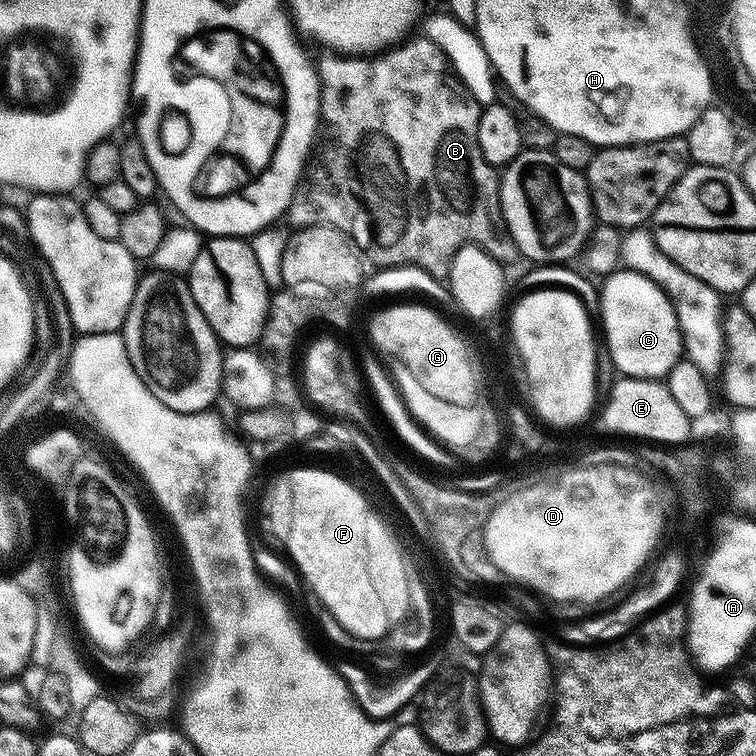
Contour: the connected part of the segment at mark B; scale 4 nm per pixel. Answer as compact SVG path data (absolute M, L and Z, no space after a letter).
M427 38L412 39L405 39L371 58L357 58L352 54L324 54L328 56L321 58L320 64L318 63L320 120L323 127L324 124L328 127L328 141L325 142L324 149L320 153L317 151L307 161L302 179L296 185L292 201L288 203L286 220L292 223L293 229L325 224L331 228L337 228L339 232L345 232L357 249L367 259L369 256L377 264L375 267L380 270L397 268L400 265L412 265L430 273L436 280L444 282L448 279L448 271L452 265L454 254L458 254L458 250L465 248L467 244L485 248L501 264L508 265L518 256L518 253L514 238L504 221L504 211L500 205L500 176L497 169L493 168L490 162L486 162L486 158L482 158L482 150L478 146L478 118L482 106L456 77L456 73L448 65L446 54L442 54L438 45L430 42Z

